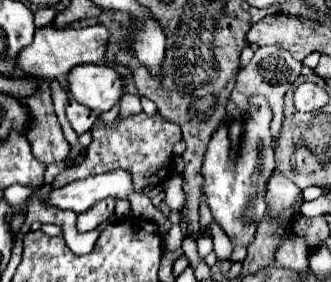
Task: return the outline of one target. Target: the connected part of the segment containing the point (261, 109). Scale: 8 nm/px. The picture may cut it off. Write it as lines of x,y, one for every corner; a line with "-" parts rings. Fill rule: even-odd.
255,98
251,114
243,116
243,122
245,122
243,152
239,152
239,160
235,164
231,164
229,160
231,144
227,140
225,124
219,126
219,130
211,138
211,144
207,146
207,156
201,168
203,192
207,196
213,222
217,222
225,230
233,246
249,246
255,240
257,224
261,222
265,214
263,188
265,188
267,176
271,176
271,168
277,168
275,156
273,156
273,138
269,134
269,120
271,120
271,112
265,100

